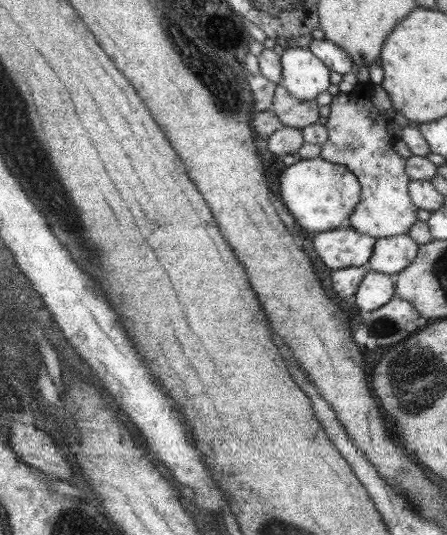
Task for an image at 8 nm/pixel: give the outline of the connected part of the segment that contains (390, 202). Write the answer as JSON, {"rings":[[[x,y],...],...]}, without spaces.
{"rings":[[[369,81],[367,83],[357,82],[350,92],[339,91],[331,98],[331,101],[328,104],[330,109],[329,114],[327,116],[327,121],[324,124],[328,136],[325,140],[325,143],[320,145],[320,157],[324,158],[325,161],[346,166],[353,174],[355,174],[355,176],[358,178],[358,181],[360,182],[360,201],[357,203],[356,207],[353,208],[352,215],[349,219],[349,227],[353,230],[356,230],[357,233],[368,234],[369,237],[384,238],[391,237],[392,235],[406,234],[408,229],[411,228],[415,222],[415,211],[418,209],[415,209],[416,205],[413,205],[411,197],[408,193],[408,183],[410,178],[408,177],[407,172],[405,172],[406,161],[403,161],[403,159],[401,159],[401,157],[399,157],[399,155],[393,151],[393,143],[395,143],[395,139],[393,139],[393,137],[391,137],[391,135],[385,131],[385,119],[383,119],[383,117],[377,113],[377,109],[375,109],[375,107],[369,103],[369,95],[365,97],[365,91],[367,91],[367,89],[371,91],[369,84]]]}

